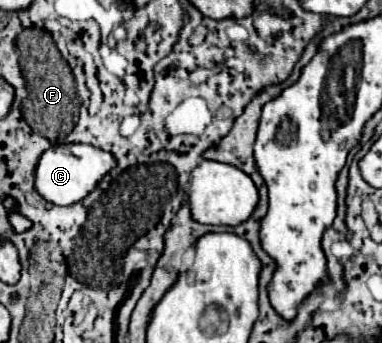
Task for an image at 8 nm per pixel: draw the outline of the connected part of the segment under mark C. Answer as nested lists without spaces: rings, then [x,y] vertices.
[[[64,143],[48,149],[36,169],[36,189],[38,193],[54,203],[54,205],[74,205],[76,201],[82,201],[96,185],[102,181],[102,177],[116,167],[116,157],[112,153],[106,153],[92,145],[74,145]]]

